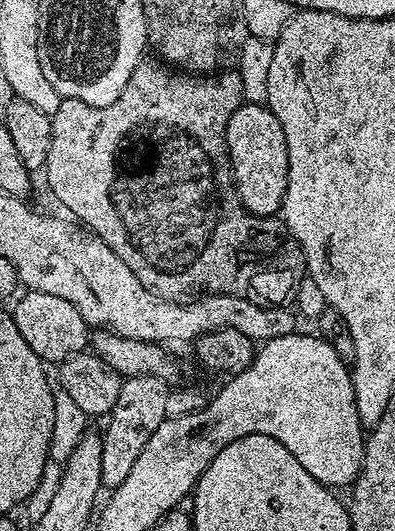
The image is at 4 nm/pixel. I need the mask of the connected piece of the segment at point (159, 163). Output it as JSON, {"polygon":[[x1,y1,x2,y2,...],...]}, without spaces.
{"polygon":[[142,63,136,68,134,75,130,75,130,83,126,83,122,95,118,95,114,103,106,107,94,107,90,103,82,103,82,99,66,97,61,100,58,111,51,113,52,142,50,155,46,159,42,173,43,176,48,176,48,185,52,188,53,195,73,213,71,216,81,226,87,227,93,234,100,236,118,254,122,263,126,263,126,267,130,267,130,271,138,275,142,287,146,287,157,297,167,301,183,302,186,295,196,295,201,291,207,291,209,294,234,295,259,305,283,306,287,302,284,300,288,296,291,298,297,292,300,281,306,276,304,253,283,220,254,215,241,203,236,183,232,180,232,160,228,154,226,127,230,123,230,115,234,115,234,111,238,111,238,107,245,104,239,72,220,71,215,75,193,75,191,72,181,71,179,68,169,67,164,63,148,64]]}

